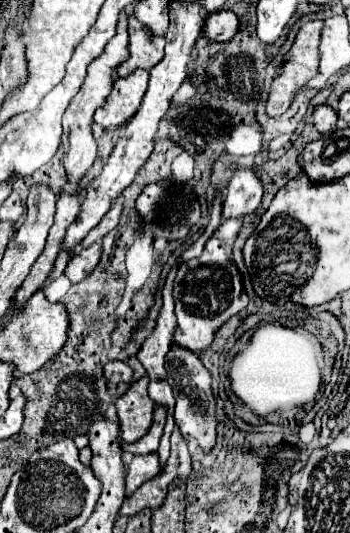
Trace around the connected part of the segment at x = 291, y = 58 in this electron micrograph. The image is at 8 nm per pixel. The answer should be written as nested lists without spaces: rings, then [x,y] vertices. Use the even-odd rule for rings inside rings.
[[[312,20],[300,26],[296,40],[292,44],[292,48],[288,50],[288,54],[284,56],[284,64],[278,72],[278,76],[272,80],[270,84],[270,92],[268,92],[268,102],[266,102],[266,114],[268,116],[280,116],[288,110],[292,98],[296,96],[296,92],[312,78],[318,74],[318,64],[320,64],[320,54],[318,54],[318,44],[320,44],[320,30],[322,30],[324,22],[322,20]]]

